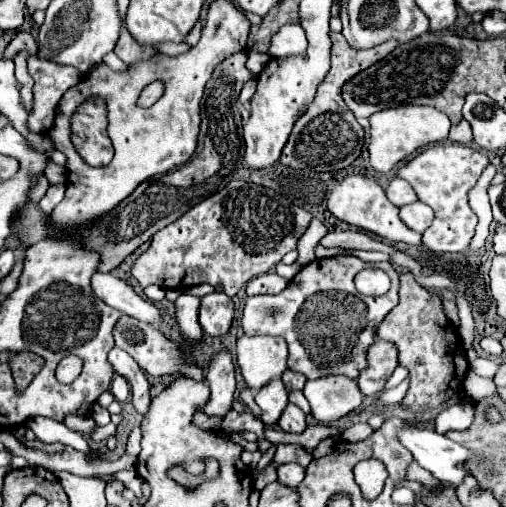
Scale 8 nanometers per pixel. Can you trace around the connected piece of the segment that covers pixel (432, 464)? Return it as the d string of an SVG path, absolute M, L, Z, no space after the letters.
M407 425L399 429L397 437L399 443L411 451L413 459L435 479L459 485L467 475L463 465L471 453L445 435L431 429L421 429L417 425Z

